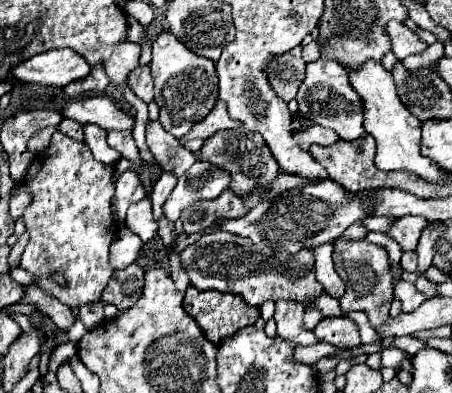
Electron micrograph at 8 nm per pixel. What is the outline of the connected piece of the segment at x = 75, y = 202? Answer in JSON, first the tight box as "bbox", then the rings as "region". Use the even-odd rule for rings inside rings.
{"bbox":[21,131,115,309],"region":[[[55,131],[51,145],[35,157],[21,181],[33,195],[33,203],[23,215],[31,239],[21,267],[39,277],[37,287],[73,309],[101,301],[101,293],[113,275],[113,267],[109,265],[109,247],[115,237],[115,219],[111,213],[115,191],[113,171],[113,165],[95,161],[85,143],[77,143],[61,131]],[[53,273],[63,273],[69,285],[59,287],[51,279]]]}

